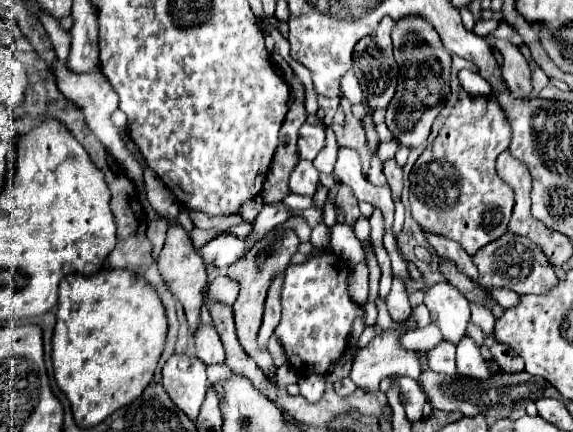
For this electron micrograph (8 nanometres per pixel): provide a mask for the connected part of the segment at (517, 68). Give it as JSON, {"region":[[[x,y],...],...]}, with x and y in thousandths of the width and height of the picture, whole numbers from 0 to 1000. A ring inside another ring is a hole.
{"region":[[[866,95],[862,104],[876,123],[876,178],[897,225],[921,225],[928,215],[925,150],[908,123],[908,113],[890,95]]]}

